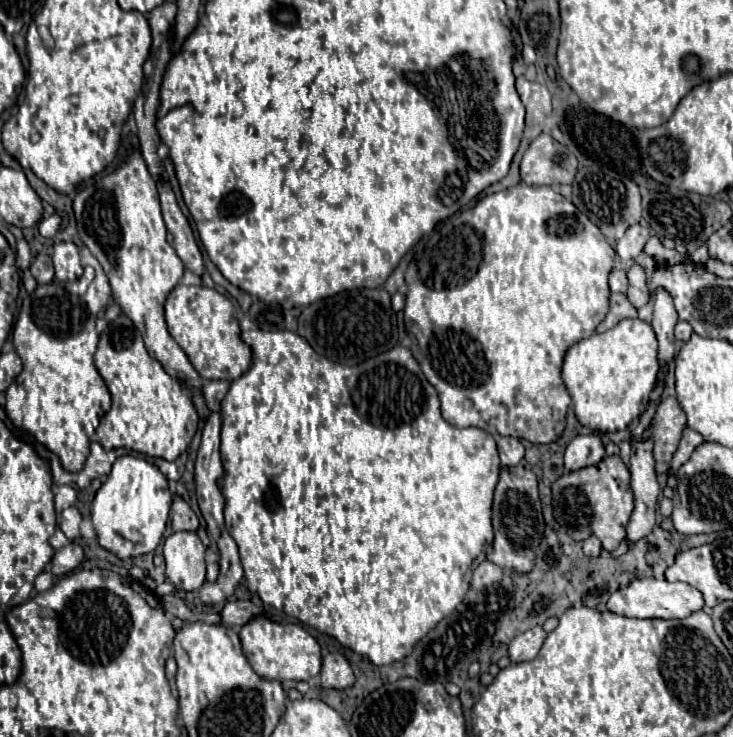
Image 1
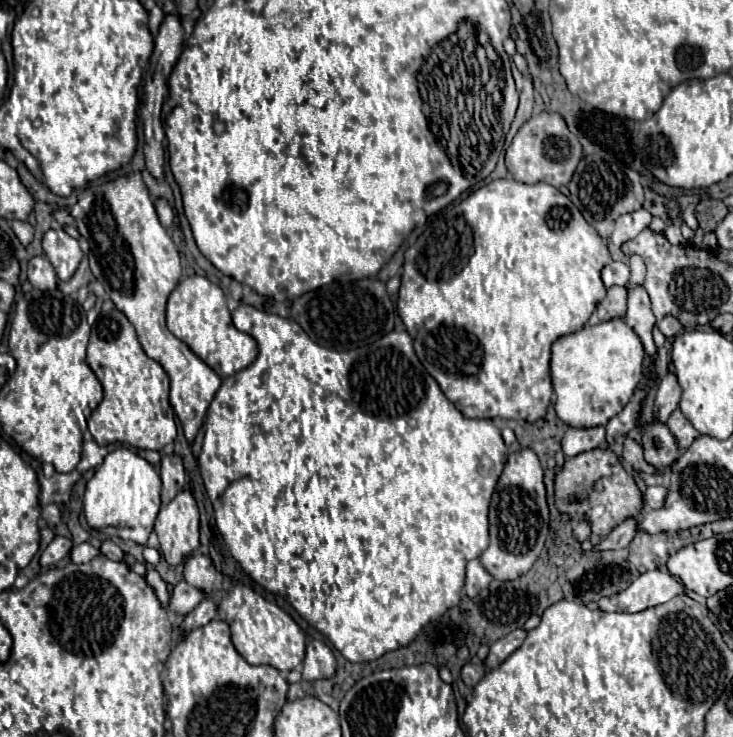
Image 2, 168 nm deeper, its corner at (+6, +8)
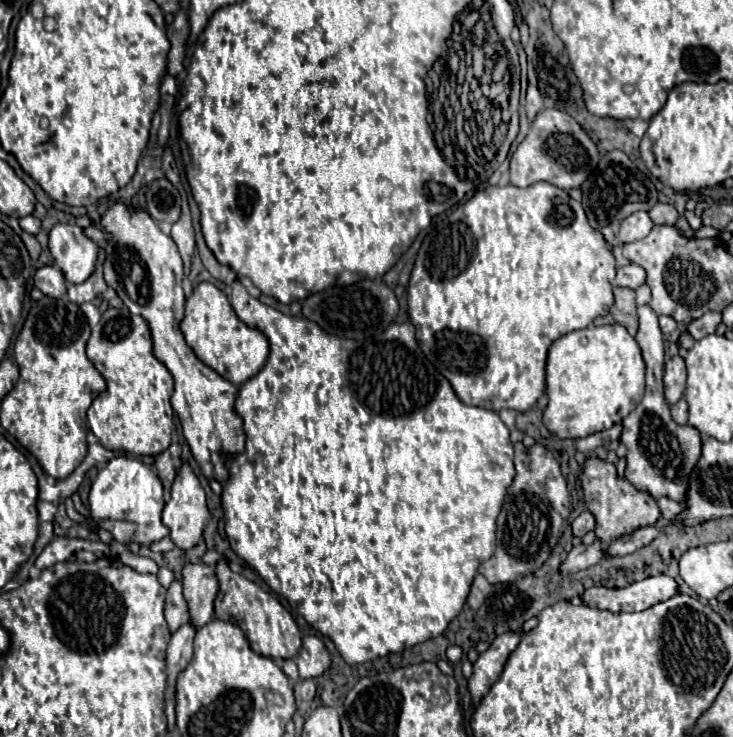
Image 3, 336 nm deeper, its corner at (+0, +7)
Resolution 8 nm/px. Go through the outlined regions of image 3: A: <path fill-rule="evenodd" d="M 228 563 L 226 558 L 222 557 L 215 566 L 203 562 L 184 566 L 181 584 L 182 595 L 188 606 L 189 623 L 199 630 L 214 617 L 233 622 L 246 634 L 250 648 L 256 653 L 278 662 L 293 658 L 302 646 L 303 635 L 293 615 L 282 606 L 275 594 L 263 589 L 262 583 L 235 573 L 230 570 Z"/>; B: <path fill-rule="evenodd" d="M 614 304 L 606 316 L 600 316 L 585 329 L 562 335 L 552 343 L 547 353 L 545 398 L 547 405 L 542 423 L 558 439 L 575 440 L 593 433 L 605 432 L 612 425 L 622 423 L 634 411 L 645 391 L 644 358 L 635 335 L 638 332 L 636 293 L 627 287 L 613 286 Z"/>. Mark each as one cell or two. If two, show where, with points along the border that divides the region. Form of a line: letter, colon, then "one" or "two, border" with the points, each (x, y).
A: two, border (215, 566), (217, 592), (213, 599), (212, 614), (214, 616)
B: two, border (593, 323), (596, 325), (619, 323), (634, 336)

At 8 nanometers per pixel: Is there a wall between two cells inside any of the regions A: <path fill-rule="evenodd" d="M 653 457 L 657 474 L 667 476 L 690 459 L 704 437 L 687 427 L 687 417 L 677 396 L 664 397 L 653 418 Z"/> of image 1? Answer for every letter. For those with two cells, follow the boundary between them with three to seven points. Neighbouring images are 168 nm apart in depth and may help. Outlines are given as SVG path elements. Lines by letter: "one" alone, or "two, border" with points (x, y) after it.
A: two, border (686, 427), (681, 431), (676, 449), (671, 455), (671, 469)

